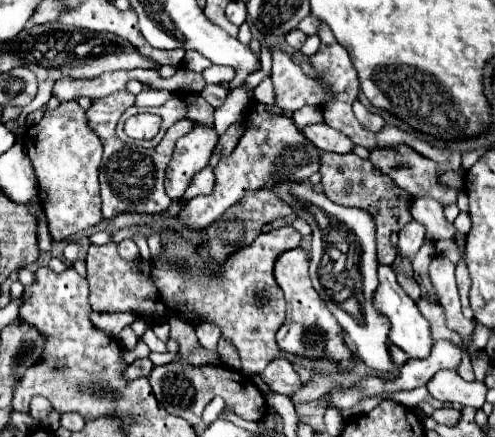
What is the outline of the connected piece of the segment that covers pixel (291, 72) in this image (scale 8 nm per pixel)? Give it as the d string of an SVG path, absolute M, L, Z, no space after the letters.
M271 46L273 56L273 86L275 86L275 106L279 106L285 114L293 114L301 106L315 104L323 106L331 94L325 90L315 78L309 78L301 72L293 60L279 50L277 46Z

